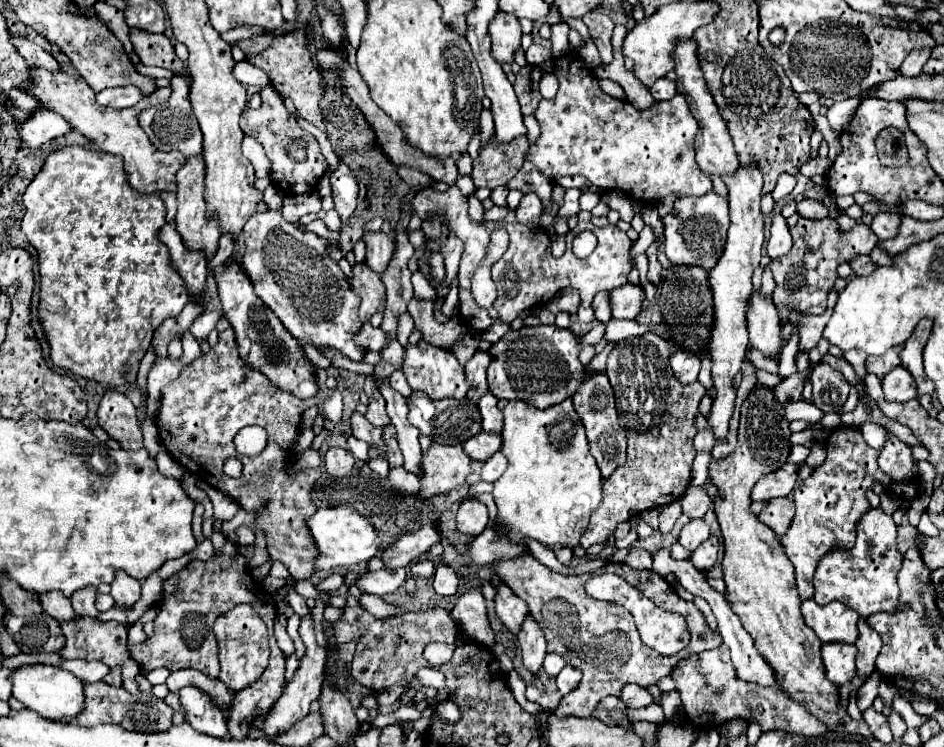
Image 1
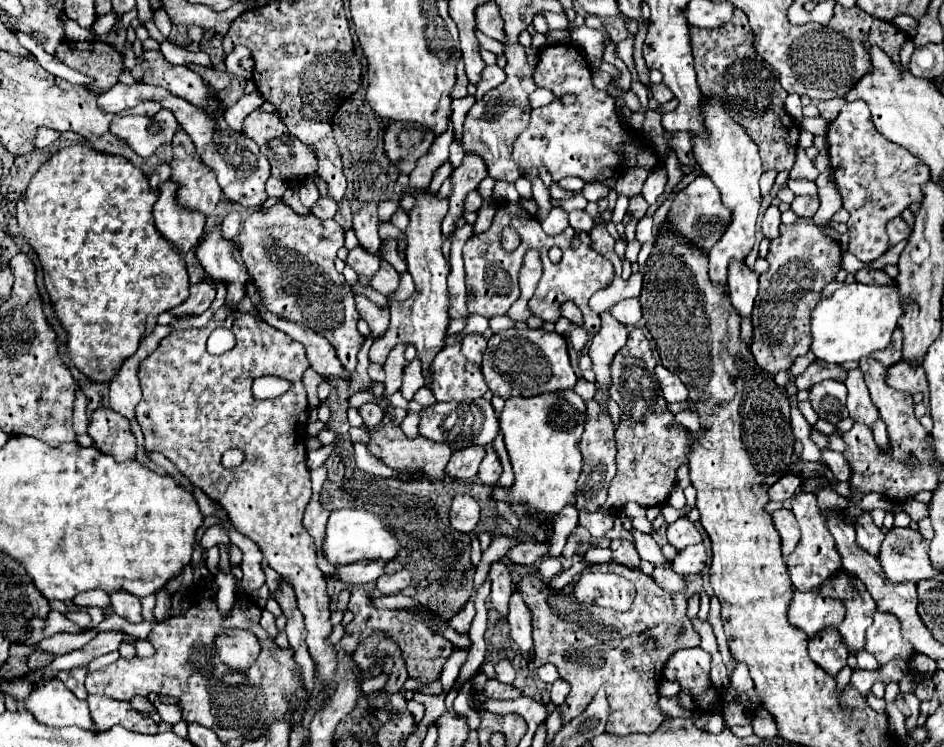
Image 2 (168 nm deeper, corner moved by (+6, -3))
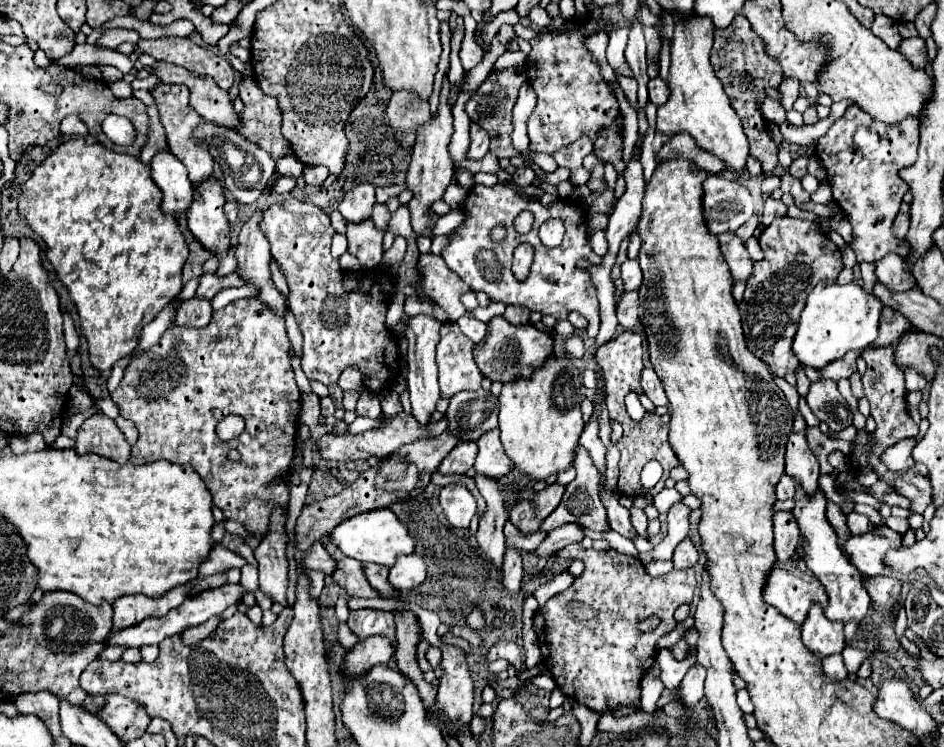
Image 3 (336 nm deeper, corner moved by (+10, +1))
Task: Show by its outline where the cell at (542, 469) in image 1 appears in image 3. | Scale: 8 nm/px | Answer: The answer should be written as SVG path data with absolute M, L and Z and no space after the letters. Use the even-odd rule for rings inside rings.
M550 356L544 362L544 366L538 368L528 380L506 382L502 386L498 400L500 400L500 440L502 440L506 454L512 458L514 466L520 472L524 472L536 480L544 480L550 474L560 472L572 464L584 420L582 420L582 410L580 410L582 374L570 356L562 356L562 358Z

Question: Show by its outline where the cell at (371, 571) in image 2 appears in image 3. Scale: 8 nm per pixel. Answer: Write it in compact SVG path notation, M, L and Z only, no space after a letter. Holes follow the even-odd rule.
M318 542L318 544L312 544L312 548L306 552L304 560L306 568L310 570L320 570L324 574L332 574L334 568L336 568L336 562L332 560L332 556L326 552L326 548Z

